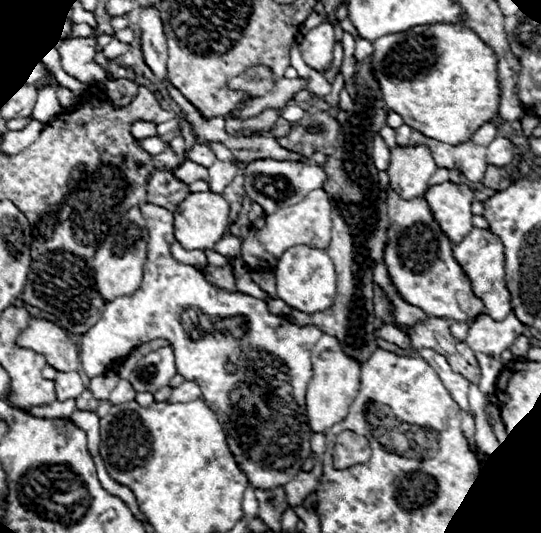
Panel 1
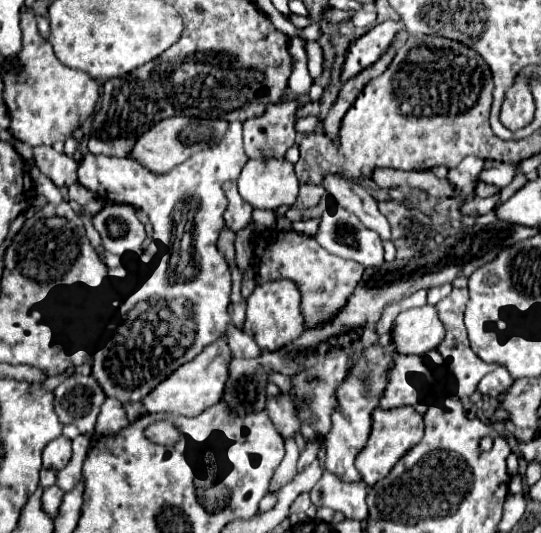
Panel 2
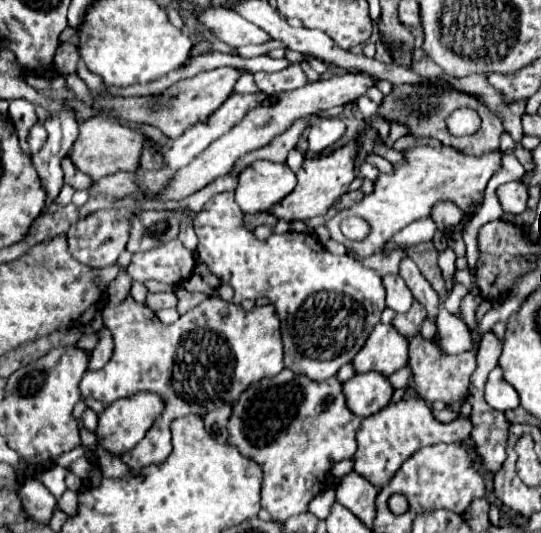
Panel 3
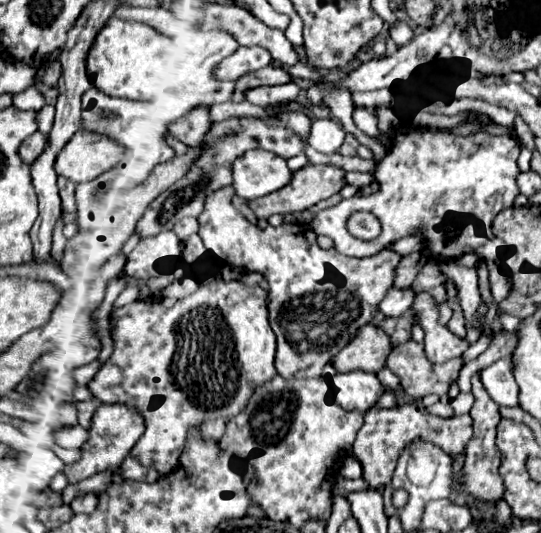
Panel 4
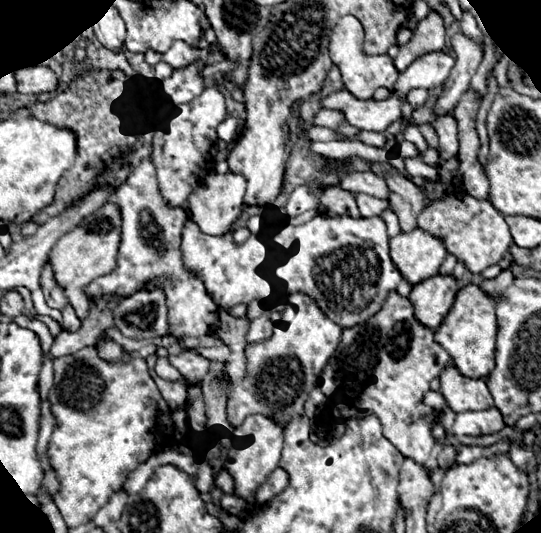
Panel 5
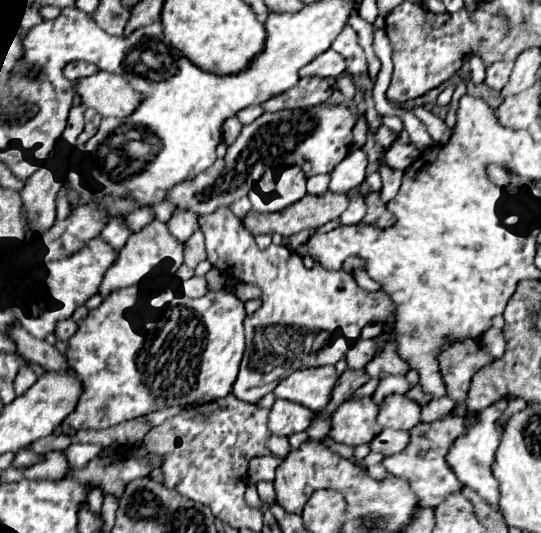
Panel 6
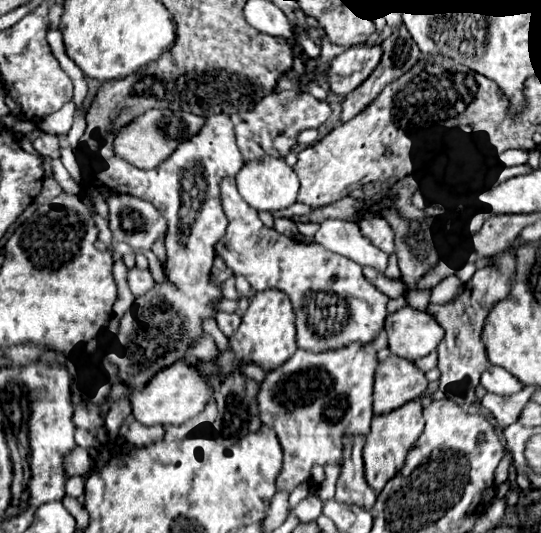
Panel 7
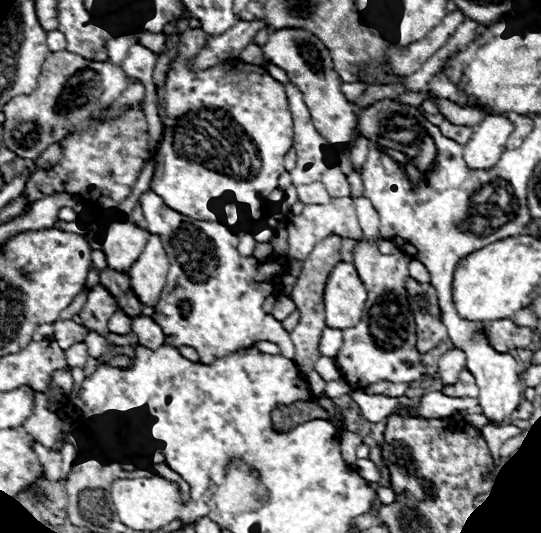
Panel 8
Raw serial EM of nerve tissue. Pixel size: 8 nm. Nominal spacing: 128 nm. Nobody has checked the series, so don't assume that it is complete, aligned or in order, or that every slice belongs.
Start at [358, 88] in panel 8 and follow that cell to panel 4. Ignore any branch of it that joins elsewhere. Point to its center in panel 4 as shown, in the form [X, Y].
[58, 239]

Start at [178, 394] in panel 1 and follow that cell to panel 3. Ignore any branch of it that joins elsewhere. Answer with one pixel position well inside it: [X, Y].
[157, 302]

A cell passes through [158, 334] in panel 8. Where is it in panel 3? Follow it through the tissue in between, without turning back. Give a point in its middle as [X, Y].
[399, 297]

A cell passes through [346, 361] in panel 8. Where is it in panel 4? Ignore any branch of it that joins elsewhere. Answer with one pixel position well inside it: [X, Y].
[284, 135]

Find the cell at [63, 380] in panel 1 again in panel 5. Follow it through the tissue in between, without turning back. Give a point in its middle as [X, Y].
[12, 303]

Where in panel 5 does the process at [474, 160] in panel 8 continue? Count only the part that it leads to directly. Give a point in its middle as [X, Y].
[91, 250]

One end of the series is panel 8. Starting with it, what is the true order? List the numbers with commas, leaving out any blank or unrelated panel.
8, 6, 4, 3, 5, 7, 2, 1

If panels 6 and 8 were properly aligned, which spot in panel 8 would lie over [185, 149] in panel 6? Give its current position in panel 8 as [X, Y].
[404, 214]

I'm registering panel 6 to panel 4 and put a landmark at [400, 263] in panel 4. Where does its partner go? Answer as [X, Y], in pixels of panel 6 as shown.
[385, 304]

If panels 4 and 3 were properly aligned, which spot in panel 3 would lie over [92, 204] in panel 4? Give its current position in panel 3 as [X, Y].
[94, 197]

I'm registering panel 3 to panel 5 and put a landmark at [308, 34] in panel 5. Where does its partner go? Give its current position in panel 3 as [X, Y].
[438, 101]

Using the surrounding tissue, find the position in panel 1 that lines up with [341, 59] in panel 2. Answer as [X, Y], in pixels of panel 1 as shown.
[140, 90]

